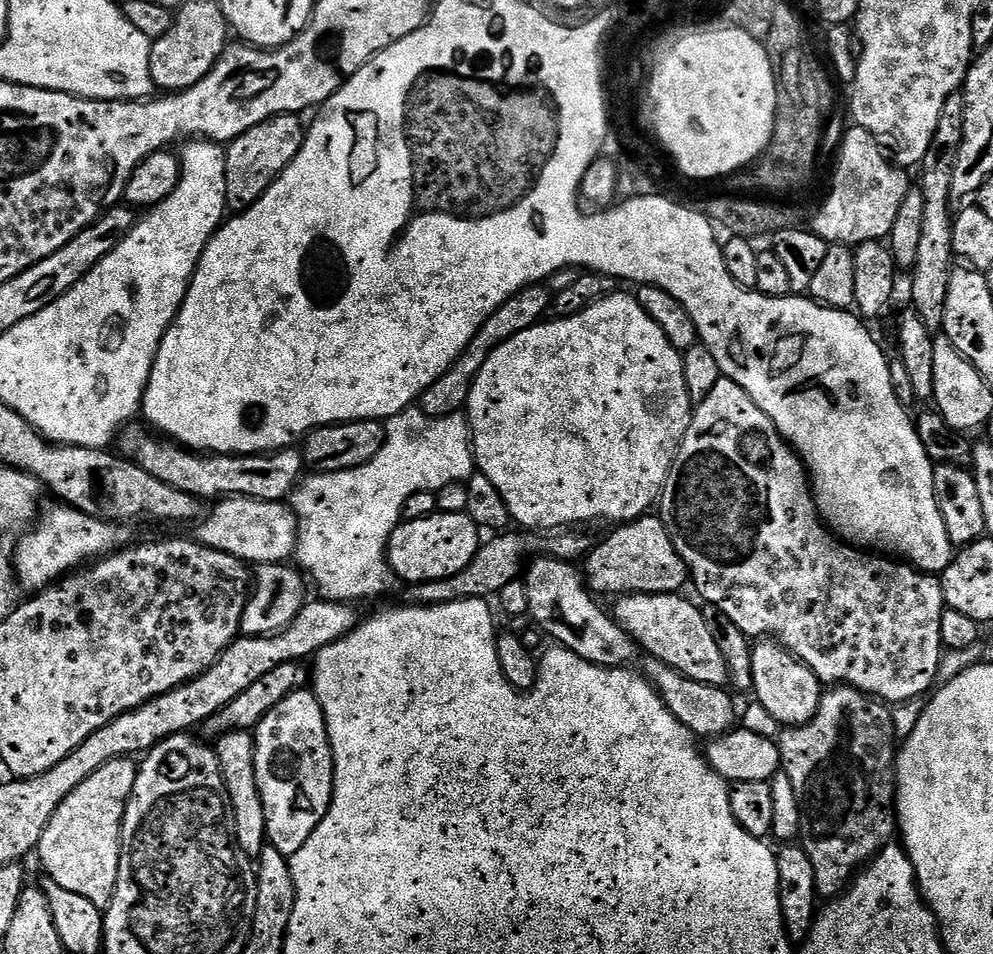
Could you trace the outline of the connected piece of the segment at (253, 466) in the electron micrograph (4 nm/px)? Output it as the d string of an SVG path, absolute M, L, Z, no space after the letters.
M132 422L118 437L119 451L158 482L196 496L202 502L215 502L226 496L249 496L255 500L287 501L296 491L306 472L304 453L299 447L279 448L276 452L259 452L253 456L221 456L193 452L176 441L161 438L151 427Z

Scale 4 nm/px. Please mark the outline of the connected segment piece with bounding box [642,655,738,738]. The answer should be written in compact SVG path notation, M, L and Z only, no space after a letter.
M645 655L643 659L643 675L656 685L656 691L663 697L674 716L685 724L695 736L698 738L725 736L737 727L736 704L732 701L731 694L733 695L733 693L727 687L715 688L709 684L694 682L683 676L681 672L675 672L669 664L664 664L650 655Z

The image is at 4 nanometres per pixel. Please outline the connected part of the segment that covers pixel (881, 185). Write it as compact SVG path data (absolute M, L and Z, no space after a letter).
M849 127L840 144L840 161L832 180L832 193L824 200L820 213L810 220L811 231L817 232L829 245L855 246L871 240L883 241L898 218L902 198L906 198L910 181L903 167L884 157L881 141L865 128Z

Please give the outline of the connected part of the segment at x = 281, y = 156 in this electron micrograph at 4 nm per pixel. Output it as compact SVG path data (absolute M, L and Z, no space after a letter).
M287 112L271 116L258 126L250 126L246 134L227 145L226 158L226 205L233 213L239 214L254 206L274 186L274 182L284 173L286 166L294 162L298 150L302 150L306 135L306 124L299 115Z

